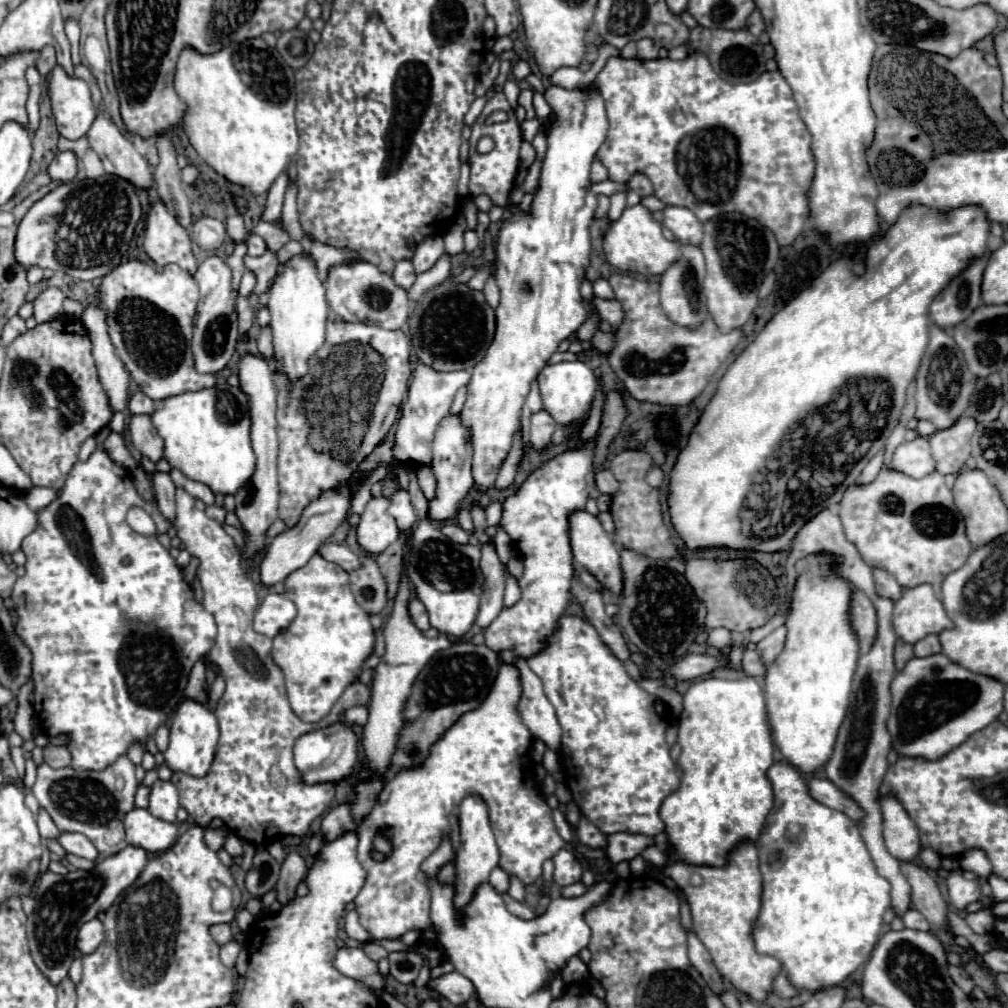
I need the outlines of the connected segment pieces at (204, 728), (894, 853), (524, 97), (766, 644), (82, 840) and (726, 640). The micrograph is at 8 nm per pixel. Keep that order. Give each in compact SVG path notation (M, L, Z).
M183 701L171 723L171 741L169 741L169 749L165 751L167 767L171 771L187 773L191 777L205 777L213 763L217 739L219 739L219 725L215 713L211 709L205 709L201 703Z
M891 795L881 797L881 811L883 811L883 839L891 857L907 863L915 861L921 847L913 819Z
M524 89L520 91L518 97L518 104L525 108L527 119L531 119L535 117L535 110L532 105L533 94L534 94L533 90Z
M777 627L773 633L769 633L765 639L761 639L755 647L761 657L761 663L765 667L769 667L777 659L777 655L781 653L783 645L785 645L785 627Z
M63 833L59 837L59 843L65 847L67 853L73 853L77 857L85 857L85 859L91 859L95 861L99 851L95 849L95 845L81 833Z
M717 627L709 631L709 645L715 647L717 651L727 651L731 647L731 631Z

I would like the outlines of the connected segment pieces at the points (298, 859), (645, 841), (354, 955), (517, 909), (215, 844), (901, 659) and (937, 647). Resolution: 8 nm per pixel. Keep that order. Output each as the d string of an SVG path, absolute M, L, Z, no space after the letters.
M289 853L281 865L281 875L279 875L279 881L275 887L277 901L281 905L287 905L289 901L293 901L297 897L295 889L303 881L305 873L307 873L307 865L305 865L303 857L299 853Z
M611 833L611 835L607 835L607 855L613 863L631 861L647 845L653 845L651 837L641 837L641 835L631 835L631 833Z
M351 947L339 949L337 957L335 957L335 967L343 975L357 979L371 989L383 989L385 987L385 977L381 975L377 961L369 959L361 949L351 949Z
M503 893L503 901L505 901L507 909L509 909L513 915L517 915L517 917L521 917L521 919L533 919L533 917L535 917L535 913L533 913L527 905L517 903L517 901L511 899L507 893Z
M207 827L207 831L205 831L205 843L209 845L209 849L219 851L223 847L223 843L225 843L225 835L227 835L225 827L219 827L219 829Z
M897 641L897 647L895 647L895 667L897 667L897 671L901 671L909 659L913 659L913 645L909 645L905 641Z
M927 635L915 643L915 655L917 657L929 657L929 655L939 653L939 651L941 651L941 643L939 643L937 635Z

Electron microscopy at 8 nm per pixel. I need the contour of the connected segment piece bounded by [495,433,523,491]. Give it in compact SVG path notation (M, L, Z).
M517 433L509 455L507 455L507 459L503 461L503 465L499 469L499 475L497 475L497 481L495 481L495 489L503 491L503 489L507 489L513 483L521 459L523 459L523 441L521 441L521 435Z

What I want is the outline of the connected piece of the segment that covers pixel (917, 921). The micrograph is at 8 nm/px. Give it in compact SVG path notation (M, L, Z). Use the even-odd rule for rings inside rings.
M909 909L905 915L903 915L903 921L905 921L905 927L909 929L919 929L919 931L929 931L929 923L925 921L925 917L915 911L915 909Z

